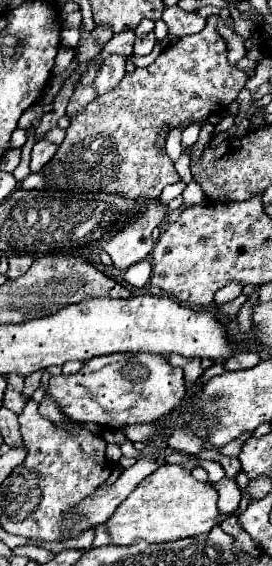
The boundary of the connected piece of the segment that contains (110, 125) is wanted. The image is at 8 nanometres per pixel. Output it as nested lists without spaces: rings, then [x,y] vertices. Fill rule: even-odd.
[[[209,18],[207,26],[199,34],[179,38],[179,42],[165,48],[151,66],[135,68],[133,72],[127,72],[117,88],[97,96],[83,110],[79,110],[71,118],[71,126],[65,130],[65,140],[59,144],[55,156],[43,166],[41,172],[29,174],[21,182],[21,188],[65,190],[65,192],[81,192],[81,194],[109,192],[109,194],[121,194],[123,198],[135,198],[135,200],[159,198],[161,190],[167,184],[175,184],[181,180],[173,160],[157,144],[159,132],[163,128],[171,132],[175,128],[187,128],[191,124],[203,126],[211,114],[221,110],[227,112],[229,104],[237,98],[245,82],[247,82],[245,72],[237,70],[227,62],[225,42],[215,30],[215,18]]]

